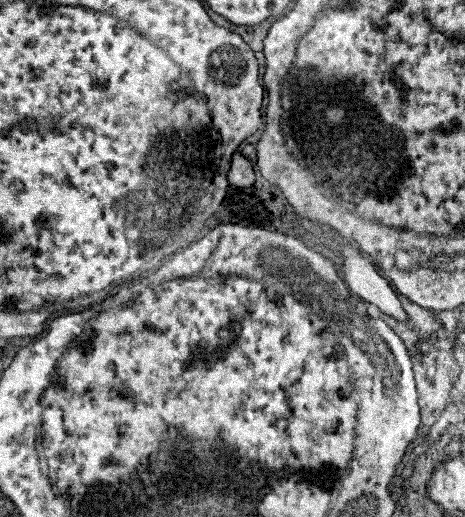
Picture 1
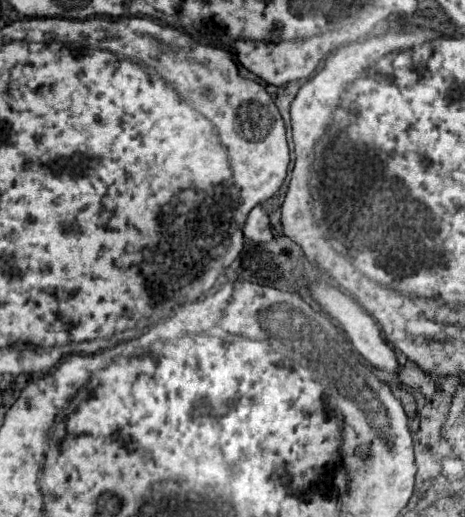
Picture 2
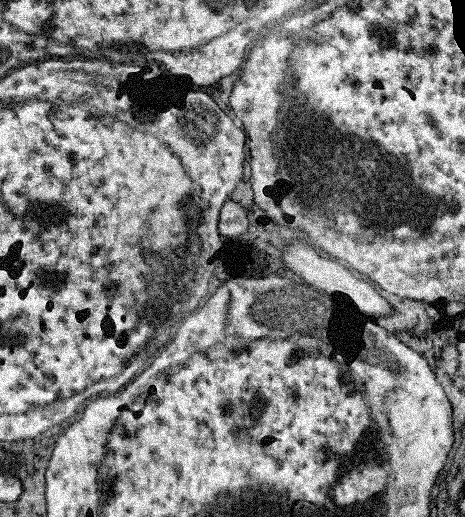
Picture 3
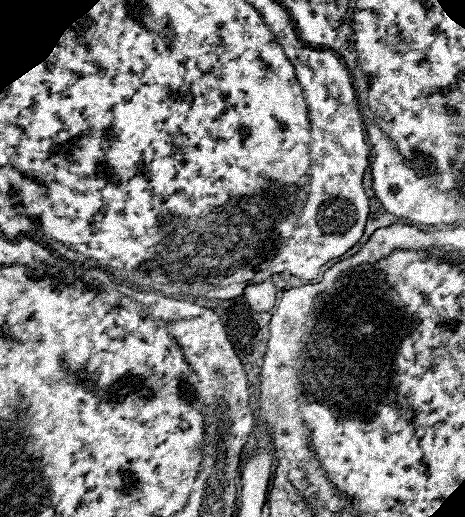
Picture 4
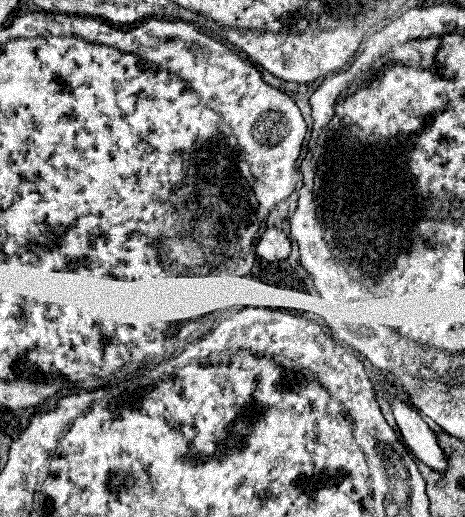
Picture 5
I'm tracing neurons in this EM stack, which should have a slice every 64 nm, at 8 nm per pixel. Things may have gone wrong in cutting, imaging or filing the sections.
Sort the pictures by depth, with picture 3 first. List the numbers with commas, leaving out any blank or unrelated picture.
3, 2, 1, 4, 5

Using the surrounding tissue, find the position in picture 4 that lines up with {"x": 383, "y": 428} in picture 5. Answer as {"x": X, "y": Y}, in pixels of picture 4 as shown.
{"x": 226, "y": 489}

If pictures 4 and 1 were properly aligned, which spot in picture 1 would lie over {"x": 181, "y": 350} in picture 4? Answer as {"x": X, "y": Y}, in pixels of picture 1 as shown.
{"x": 234, "y": 272}

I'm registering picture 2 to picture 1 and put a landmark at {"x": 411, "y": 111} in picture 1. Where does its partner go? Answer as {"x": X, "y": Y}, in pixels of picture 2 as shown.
{"x": 435, "y": 184}

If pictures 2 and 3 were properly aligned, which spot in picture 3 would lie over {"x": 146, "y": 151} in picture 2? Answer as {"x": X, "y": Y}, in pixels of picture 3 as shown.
{"x": 106, "y": 182}

